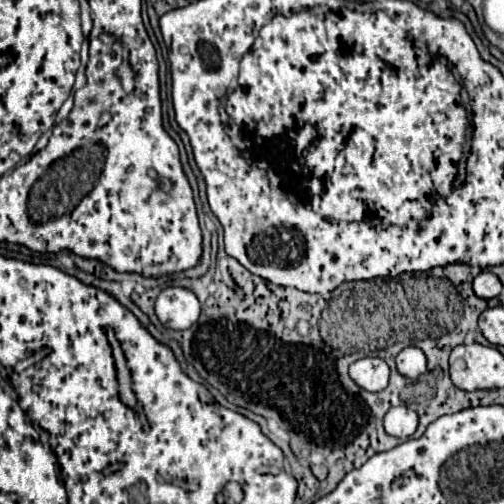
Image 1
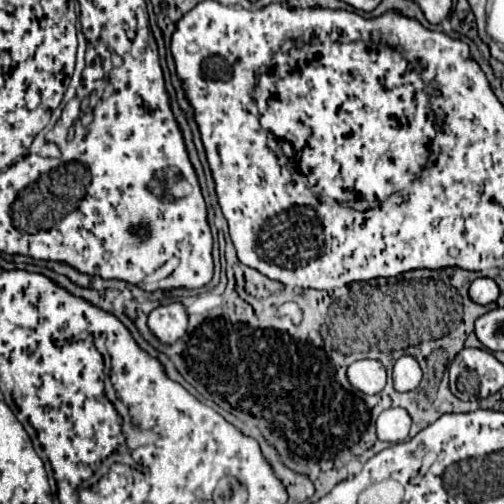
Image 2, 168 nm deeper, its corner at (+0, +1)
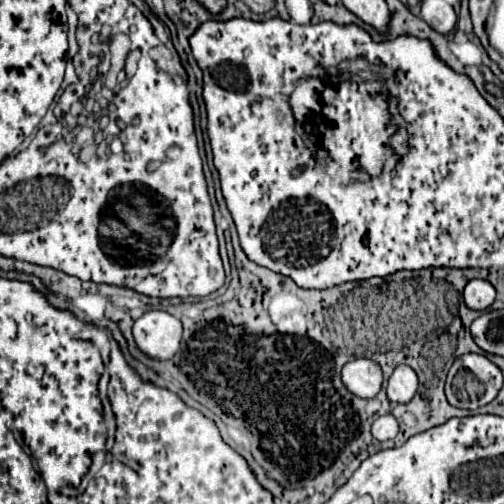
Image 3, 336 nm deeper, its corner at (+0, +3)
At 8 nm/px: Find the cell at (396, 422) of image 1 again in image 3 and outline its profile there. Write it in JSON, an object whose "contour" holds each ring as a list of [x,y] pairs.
{"contour":[[[387,414],[387,416],[379,416],[375,422],[373,422],[373,428],[371,428],[371,434],[377,438],[377,440],[393,440],[397,434],[399,434],[399,422],[395,420],[395,416]]]}

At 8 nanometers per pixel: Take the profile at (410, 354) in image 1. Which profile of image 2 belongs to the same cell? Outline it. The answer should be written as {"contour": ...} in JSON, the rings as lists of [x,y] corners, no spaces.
{"contour":[[[403,356],[395,362],[393,368],[393,386],[397,392],[411,392],[421,382],[421,368],[415,358]]]}

